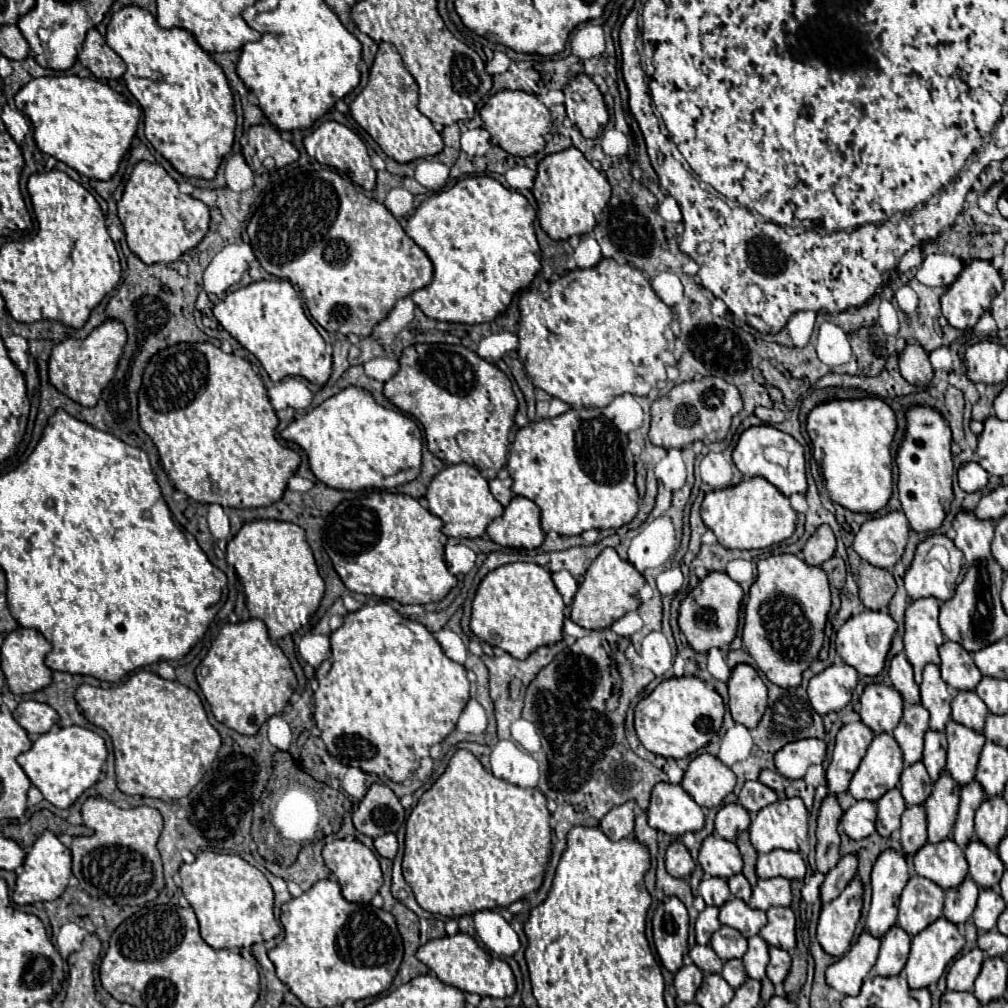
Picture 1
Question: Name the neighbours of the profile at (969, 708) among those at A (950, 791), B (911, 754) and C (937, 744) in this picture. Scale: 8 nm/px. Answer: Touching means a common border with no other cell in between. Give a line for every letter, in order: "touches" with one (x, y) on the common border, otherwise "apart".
A: apart
B: apart
C: apart

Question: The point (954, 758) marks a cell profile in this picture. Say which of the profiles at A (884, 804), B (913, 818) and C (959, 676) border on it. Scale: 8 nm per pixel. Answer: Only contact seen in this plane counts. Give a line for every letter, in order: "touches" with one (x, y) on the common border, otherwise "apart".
A: apart
B: apart
C: apart

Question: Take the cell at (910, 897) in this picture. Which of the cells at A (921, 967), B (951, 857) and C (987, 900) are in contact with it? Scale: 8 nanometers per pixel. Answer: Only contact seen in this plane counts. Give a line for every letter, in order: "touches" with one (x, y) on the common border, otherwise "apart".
A: touches (927, 926)
B: touches (929, 880)
C: apart

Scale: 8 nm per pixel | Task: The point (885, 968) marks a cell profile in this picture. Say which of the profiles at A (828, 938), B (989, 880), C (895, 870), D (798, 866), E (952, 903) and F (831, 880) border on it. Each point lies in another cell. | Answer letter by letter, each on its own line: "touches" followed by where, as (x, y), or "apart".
A: apart
B: apart
C: touches (887, 930)
D: apart
E: apart
F: apart

